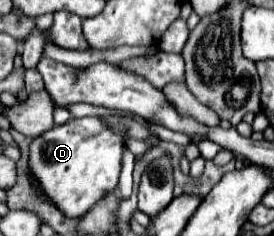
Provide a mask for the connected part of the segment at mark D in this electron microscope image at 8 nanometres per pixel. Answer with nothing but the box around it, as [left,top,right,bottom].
[29,116,125,218]

